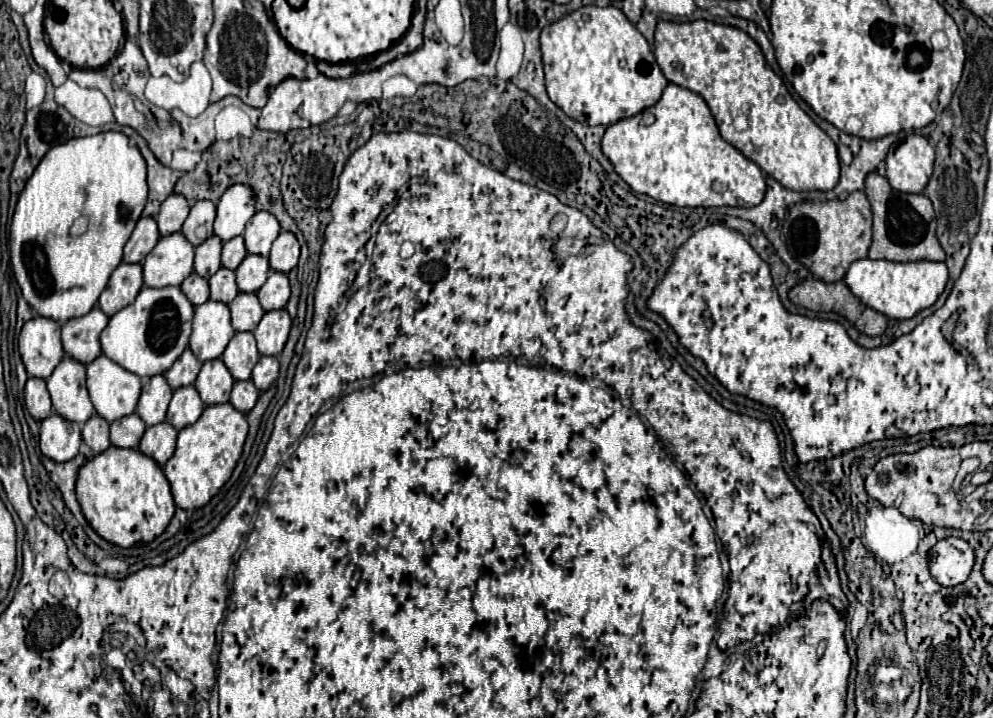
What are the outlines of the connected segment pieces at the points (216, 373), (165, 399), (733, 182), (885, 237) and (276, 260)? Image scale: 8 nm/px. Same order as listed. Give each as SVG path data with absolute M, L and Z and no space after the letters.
M221 358L207 360L203 362L203 368L195 380L195 388L207 406L225 404L229 402L229 394L233 388L233 376Z
M163 374L143 378L141 396L139 396L139 402L137 402L137 414L141 416L141 420L147 426L159 424L159 422L165 420L171 394L173 394L173 390L169 388Z
M669 84L653 106L607 126L601 146L631 190L665 204L751 208L765 196L761 168L721 138L707 102L677 84Z
M869 172L865 178L865 194L873 210L873 244L869 258L883 258L893 262L911 260L945 260L945 252L935 236L935 212L925 194L905 194L889 186L885 176Z
M281 232L273 242L269 254L269 266L275 272L289 272L297 266L299 260L299 242L293 232Z

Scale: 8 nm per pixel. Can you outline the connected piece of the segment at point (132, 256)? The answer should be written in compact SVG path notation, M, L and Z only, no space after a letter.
M143 216L129 242L125 244L125 254L123 254L123 262L129 262L129 264L135 264L135 262L143 262L145 256L153 250L153 246L159 242L161 234L157 230L157 222L151 218L151 216Z

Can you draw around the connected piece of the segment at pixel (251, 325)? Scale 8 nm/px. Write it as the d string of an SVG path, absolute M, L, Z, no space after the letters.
M239 292L231 304L231 320L233 320L233 328L237 332L245 332L245 330L255 330L259 320L263 318L265 310L259 304L259 298L255 292Z

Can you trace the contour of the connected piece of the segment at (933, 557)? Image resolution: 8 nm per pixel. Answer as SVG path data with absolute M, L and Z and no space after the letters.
M943 538L929 550L929 572L941 586L965 582L973 564L973 550L963 538Z

